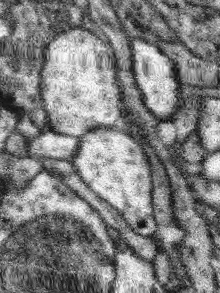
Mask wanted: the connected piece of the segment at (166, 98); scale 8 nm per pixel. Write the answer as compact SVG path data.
M133 38L130 41L132 55L132 70L135 83L142 93L145 107L160 121L169 119L174 114L174 109L179 109L177 105L177 95L181 84L178 83L175 71L175 62L169 59L158 46L147 39Z

